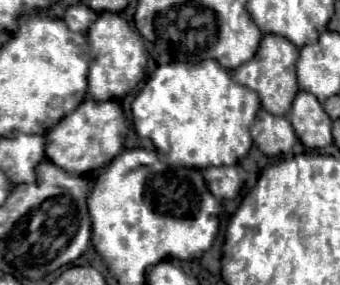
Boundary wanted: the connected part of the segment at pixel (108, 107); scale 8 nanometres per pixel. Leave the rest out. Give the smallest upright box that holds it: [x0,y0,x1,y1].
[47,100,127,174]

